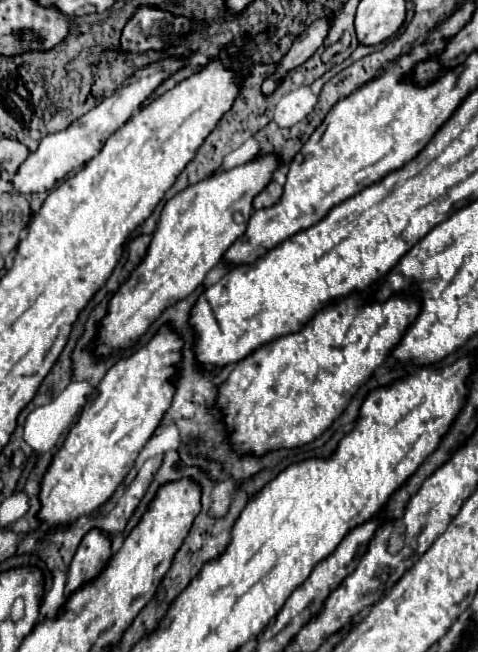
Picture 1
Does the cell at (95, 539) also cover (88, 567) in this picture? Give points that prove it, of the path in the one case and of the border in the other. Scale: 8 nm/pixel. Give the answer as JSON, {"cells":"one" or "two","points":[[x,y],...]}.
{"cells":"one","points":[[97,553]]}

